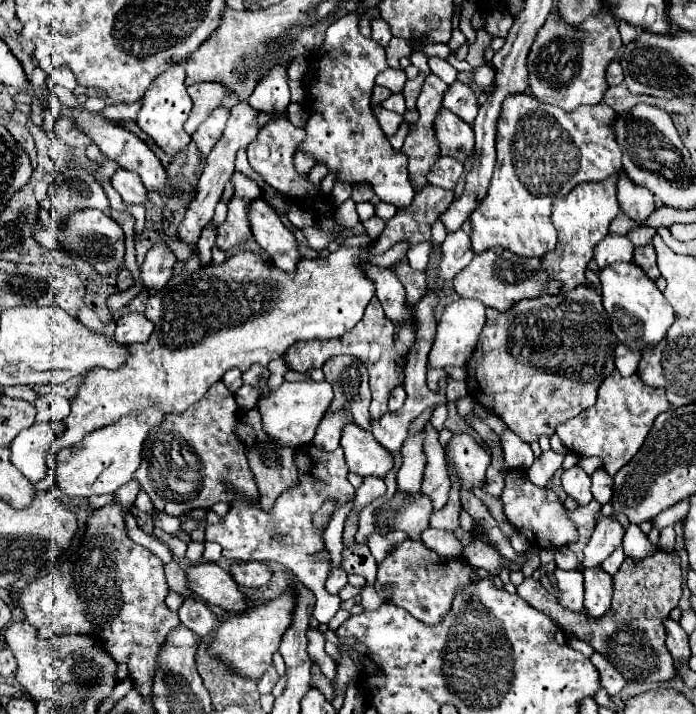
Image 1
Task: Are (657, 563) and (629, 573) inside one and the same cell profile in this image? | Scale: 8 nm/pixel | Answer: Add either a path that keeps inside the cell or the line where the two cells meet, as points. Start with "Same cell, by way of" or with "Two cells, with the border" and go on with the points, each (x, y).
Same cell, by way of (641, 565)

